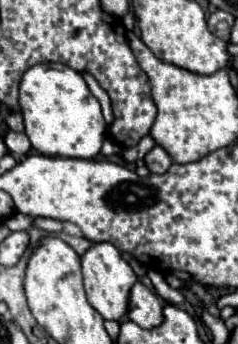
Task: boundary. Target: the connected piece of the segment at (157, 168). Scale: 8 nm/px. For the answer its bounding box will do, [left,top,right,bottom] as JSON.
[144,145,172,173]

